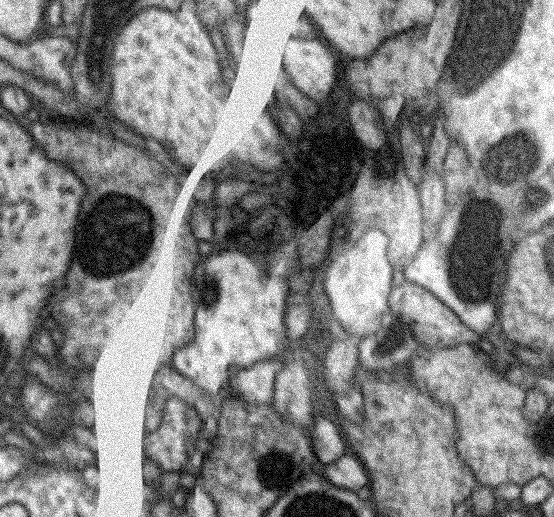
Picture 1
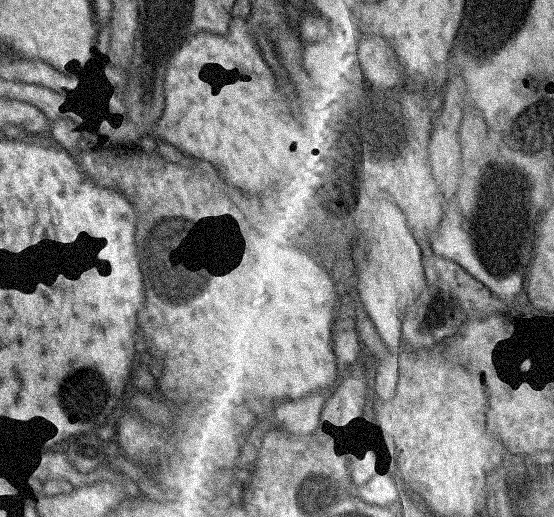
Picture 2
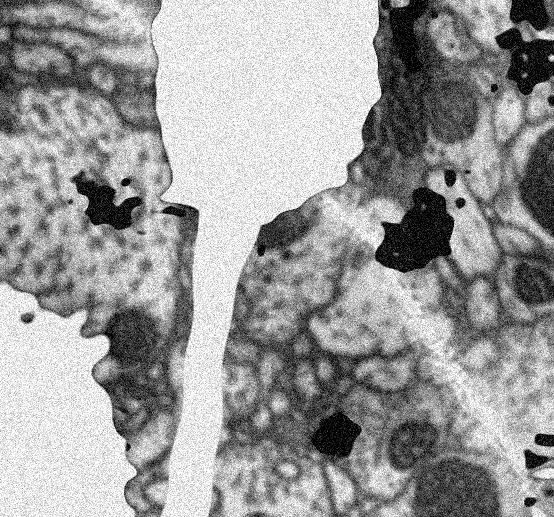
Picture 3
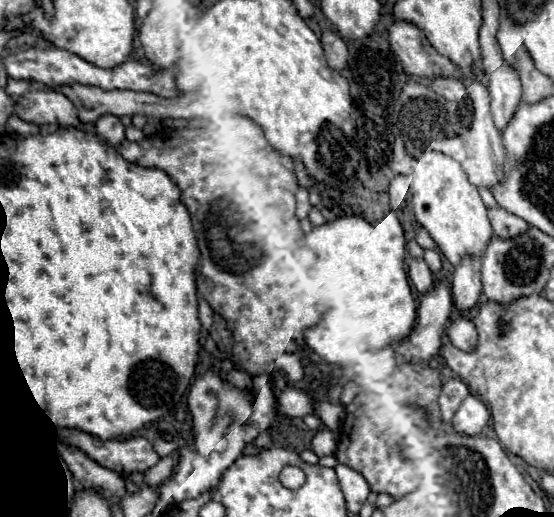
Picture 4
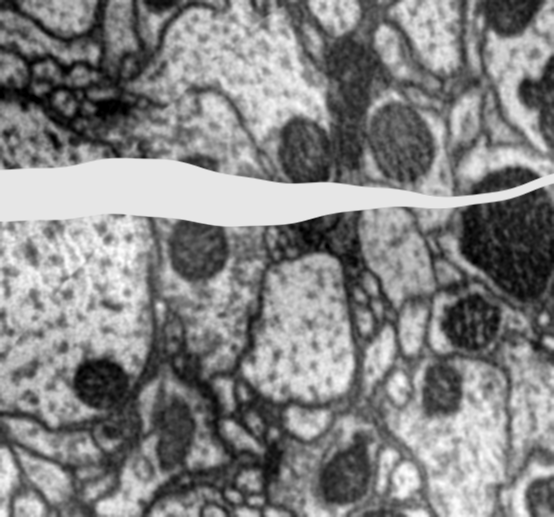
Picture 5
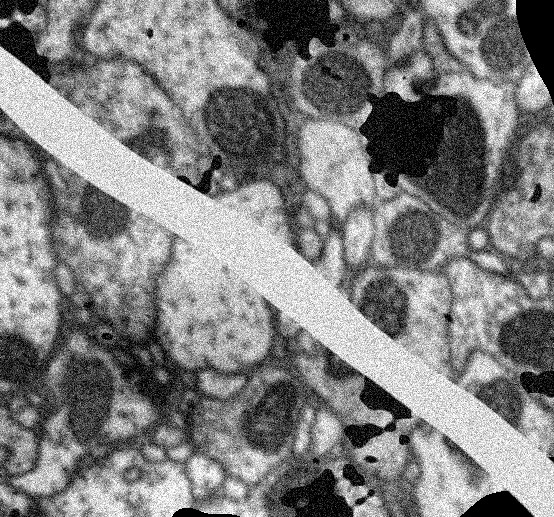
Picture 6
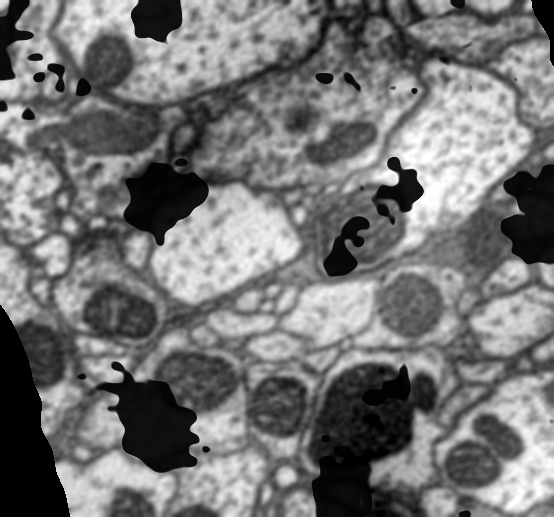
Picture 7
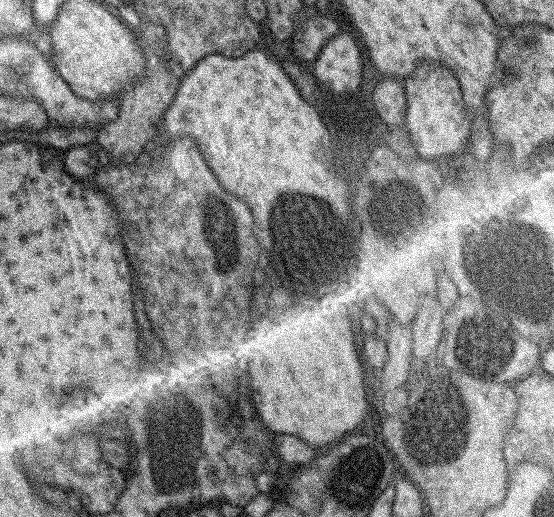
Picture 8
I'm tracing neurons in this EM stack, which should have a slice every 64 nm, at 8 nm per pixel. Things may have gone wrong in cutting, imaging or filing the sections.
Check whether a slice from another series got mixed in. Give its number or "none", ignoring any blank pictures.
none

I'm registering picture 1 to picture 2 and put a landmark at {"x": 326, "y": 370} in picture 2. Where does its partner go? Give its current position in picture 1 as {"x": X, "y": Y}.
{"x": 278, "y": 341}

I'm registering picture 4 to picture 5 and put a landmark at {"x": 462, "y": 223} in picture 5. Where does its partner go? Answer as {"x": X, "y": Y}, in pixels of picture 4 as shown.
{"x": 510, "y": 166}

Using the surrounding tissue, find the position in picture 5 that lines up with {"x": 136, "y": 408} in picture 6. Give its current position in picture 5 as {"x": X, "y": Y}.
{"x": 220, "y": 448}

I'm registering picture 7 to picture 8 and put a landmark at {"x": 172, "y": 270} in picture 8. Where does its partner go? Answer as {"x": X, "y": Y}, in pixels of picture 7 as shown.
{"x": 297, "y": 103}

